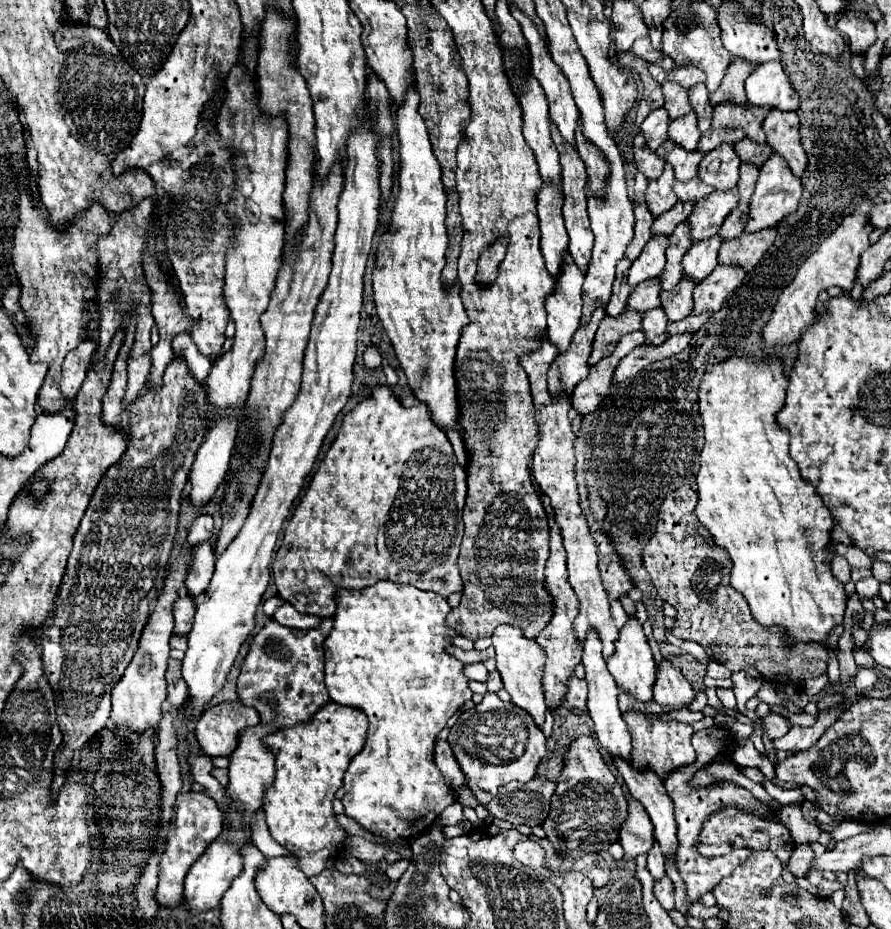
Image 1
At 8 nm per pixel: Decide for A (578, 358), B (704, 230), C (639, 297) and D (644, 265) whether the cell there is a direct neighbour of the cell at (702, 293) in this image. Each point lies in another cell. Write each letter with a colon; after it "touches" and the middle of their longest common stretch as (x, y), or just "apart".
A: apart
B: apart
C: apart
D: apart

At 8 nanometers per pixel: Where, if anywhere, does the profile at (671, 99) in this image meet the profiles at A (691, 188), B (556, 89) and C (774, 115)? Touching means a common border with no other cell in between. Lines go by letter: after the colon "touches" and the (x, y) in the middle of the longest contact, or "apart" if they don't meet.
A: apart
B: apart
C: apart

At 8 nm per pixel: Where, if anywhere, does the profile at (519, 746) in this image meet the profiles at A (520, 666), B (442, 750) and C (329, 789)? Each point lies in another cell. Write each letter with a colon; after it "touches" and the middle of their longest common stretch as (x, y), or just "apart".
A: touches (527, 713)
B: touches (457, 760)
C: apart

